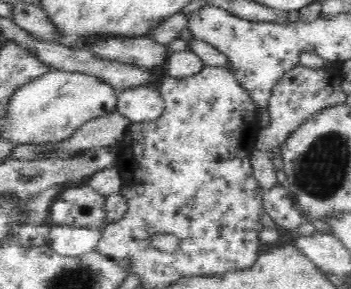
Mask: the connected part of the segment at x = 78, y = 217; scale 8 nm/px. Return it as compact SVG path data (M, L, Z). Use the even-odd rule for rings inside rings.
M89 184L67 185L51 202L48 224L74 227L74 231L80 231L82 224L100 224L104 203L105 196Z

